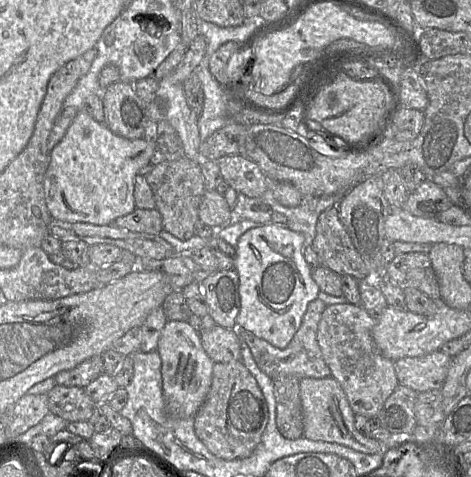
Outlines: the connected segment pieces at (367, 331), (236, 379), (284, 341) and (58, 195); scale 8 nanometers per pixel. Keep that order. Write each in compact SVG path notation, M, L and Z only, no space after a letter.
M347 302L326 306L317 329L317 341L331 376L341 385L353 412L368 418L378 415L398 386L394 361L382 355L373 340L375 324L361 305Z
M241 361L215 363L209 393L194 417L194 431L216 457L224 460L248 458L261 441L268 423L268 407L253 375Z
M262 224L240 236L234 261L239 276L238 330L248 331L279 349L286 348L291 342L308 304L317 299L320 292L302 254L305 240L302 233L276 224Z
M85 110L73 119L62 140L50 152L50 162L44 176L46 206L53 219L97 226L112 224L118 217L136 209L134 181L138 171L146 166L156 150L156 142L126 139L113 133L106 124L94 120Z

